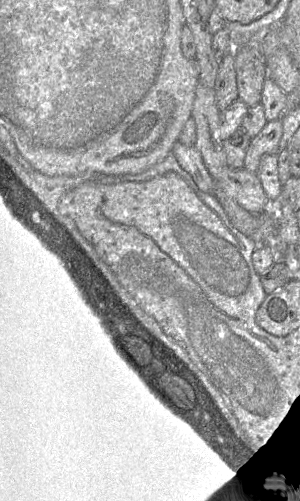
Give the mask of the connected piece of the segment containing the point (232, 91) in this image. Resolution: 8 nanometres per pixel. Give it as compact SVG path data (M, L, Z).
M229 53L220 62L214 89L220 111L239 99L234 53Z

